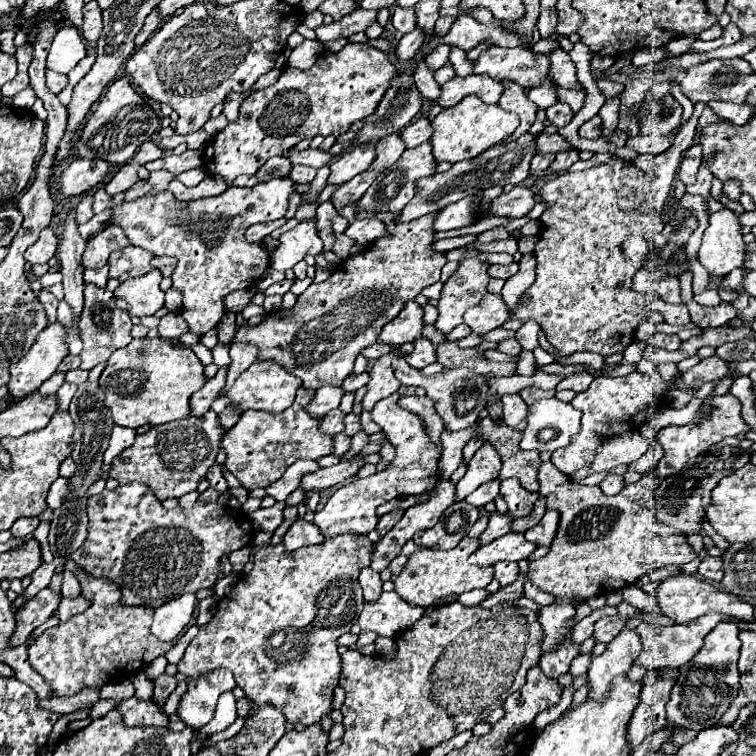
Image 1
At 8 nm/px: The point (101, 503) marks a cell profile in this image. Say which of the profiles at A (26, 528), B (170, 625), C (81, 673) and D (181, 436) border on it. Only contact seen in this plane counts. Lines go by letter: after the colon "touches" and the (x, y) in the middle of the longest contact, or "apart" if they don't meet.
A: apart
B: touches (174, 597)
C: touches (118, 589)
D: touches (146, 485)

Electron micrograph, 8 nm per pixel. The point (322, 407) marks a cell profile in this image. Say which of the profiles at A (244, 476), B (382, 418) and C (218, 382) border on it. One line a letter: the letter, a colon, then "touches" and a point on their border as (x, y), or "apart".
A: touches (309, 404)
B: apart
C: apart

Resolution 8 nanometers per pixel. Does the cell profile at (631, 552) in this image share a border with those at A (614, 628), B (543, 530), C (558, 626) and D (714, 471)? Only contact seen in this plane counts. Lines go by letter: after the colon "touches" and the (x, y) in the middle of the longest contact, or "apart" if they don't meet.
A: apart
B: touches (557, 525)
C: touches (563, 603)
D: touches (666, 524)

